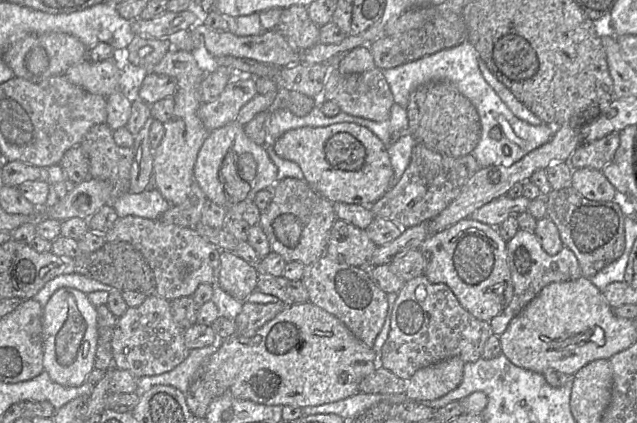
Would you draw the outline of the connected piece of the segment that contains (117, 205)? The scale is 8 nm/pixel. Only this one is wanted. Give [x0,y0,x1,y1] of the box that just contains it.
[112,189,171,220]

